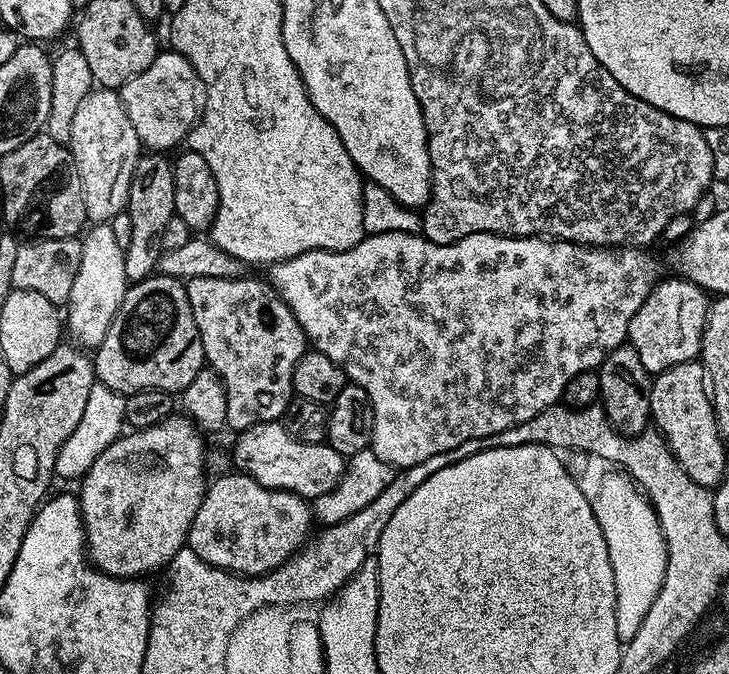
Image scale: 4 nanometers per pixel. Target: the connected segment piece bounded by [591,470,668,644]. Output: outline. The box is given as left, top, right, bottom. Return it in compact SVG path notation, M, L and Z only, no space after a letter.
M620 470L610 471L612 472L603 476L591 501L595 518L602 529L604 539L606 539L607 554L610 556L611 570L614 572L615 625L620 642L625 644L632 641L634 635L638 634L644 617L650 612L654 599L658 596L658 591L664 585L668 551L656 511L653 510L646 495L636 487L635 481L627 473Z

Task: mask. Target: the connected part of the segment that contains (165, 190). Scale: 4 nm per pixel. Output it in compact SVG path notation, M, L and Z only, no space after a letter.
M153 151L141 155L140 161L134 166L134 178L130 178L126 209L130 214L130 246L124 248L126 278L130 282L145 280L157 271L162 251L162 230L166 230L166 222L170 222L170 218L176 214L173 161L168 158L167 155Z

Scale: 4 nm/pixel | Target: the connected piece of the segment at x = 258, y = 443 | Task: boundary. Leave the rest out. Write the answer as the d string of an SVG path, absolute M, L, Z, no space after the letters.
M273 422L271 424L259 424L253 428L239 433L235 437L236 445L230 451L230 460L233 465L243 475L254 478L262 486L267 488L277 488L283 492L292 492L296 496L305 498L315 498L326 494L330 490L334 490L334 486L338 486L338 482L344 473L346 457L338 454L338 450L331 448L328 443L304 444L299 438L292 436L284 428L283 423Z

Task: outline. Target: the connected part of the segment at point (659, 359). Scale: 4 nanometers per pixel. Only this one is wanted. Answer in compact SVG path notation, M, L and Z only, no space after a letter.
M661 279L652 293L638 306L638 314L630 318L627 343L638 350L642 366L653 374L678 366L687 360L696 360L700 355L700 343L708 317L709 293L689 280Z

